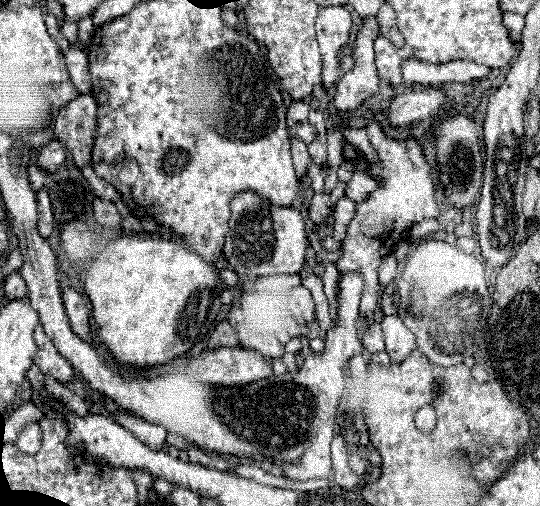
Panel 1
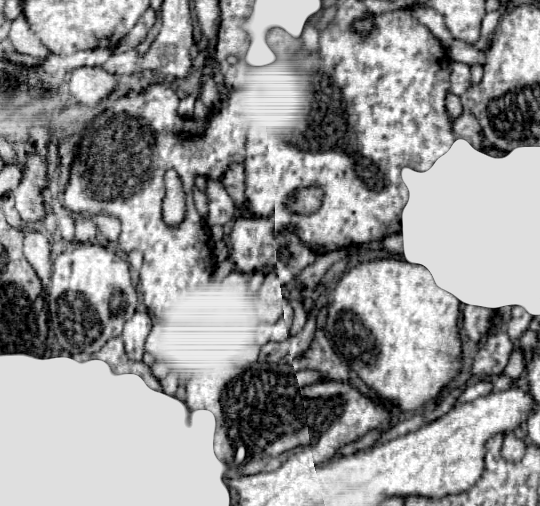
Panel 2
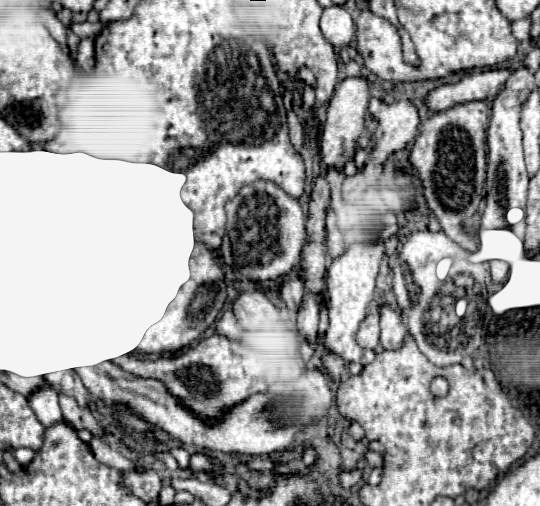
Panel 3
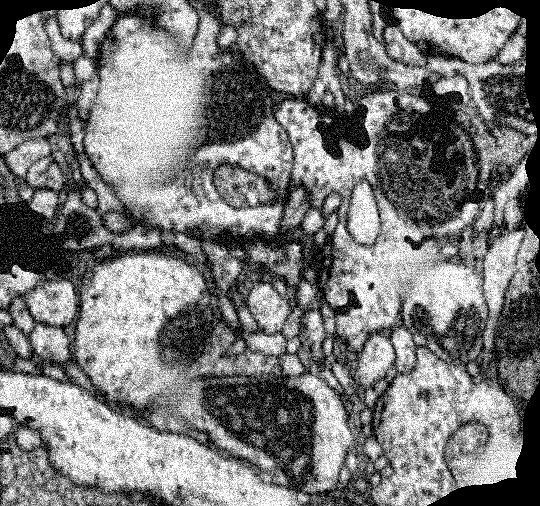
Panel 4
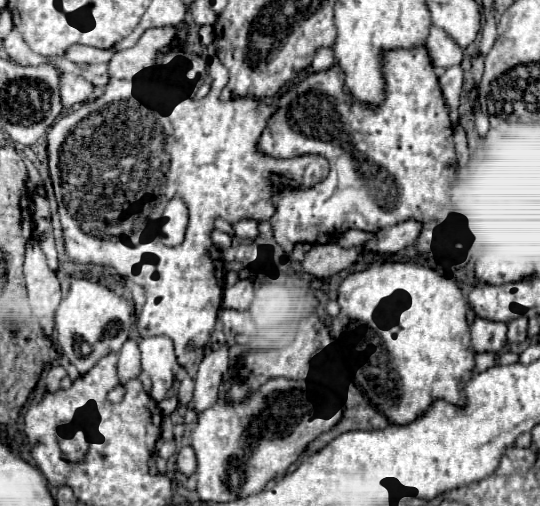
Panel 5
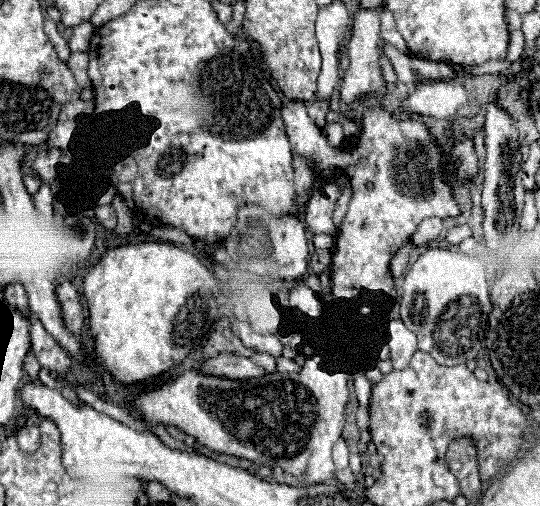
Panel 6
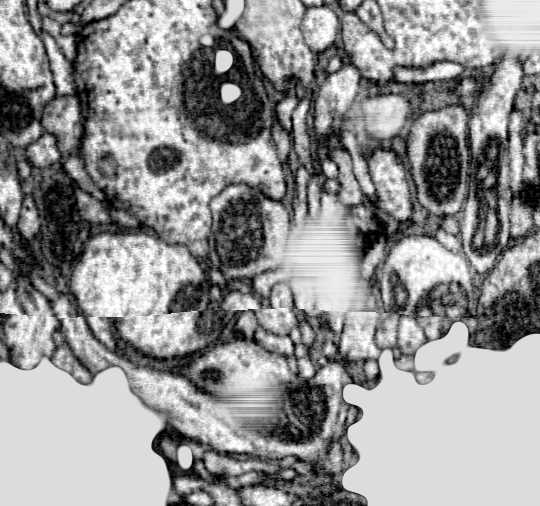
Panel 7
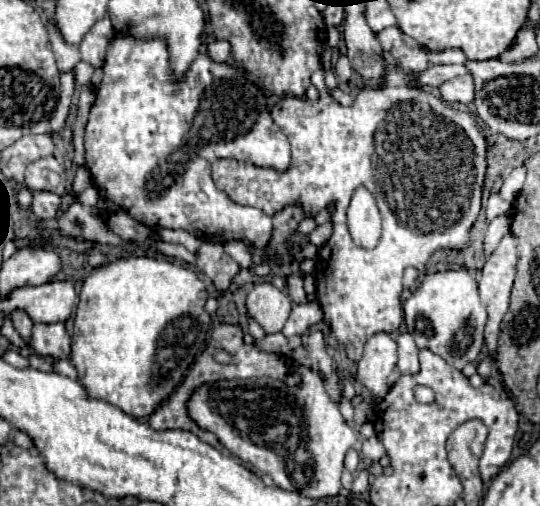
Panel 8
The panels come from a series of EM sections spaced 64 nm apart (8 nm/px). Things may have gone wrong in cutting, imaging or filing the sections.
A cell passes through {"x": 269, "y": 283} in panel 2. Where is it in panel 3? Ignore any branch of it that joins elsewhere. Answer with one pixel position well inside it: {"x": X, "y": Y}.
{"x": 255, "y": 312}

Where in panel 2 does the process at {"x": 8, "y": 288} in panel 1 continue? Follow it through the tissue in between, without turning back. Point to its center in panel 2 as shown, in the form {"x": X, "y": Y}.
{"x": 521, "y": 315}

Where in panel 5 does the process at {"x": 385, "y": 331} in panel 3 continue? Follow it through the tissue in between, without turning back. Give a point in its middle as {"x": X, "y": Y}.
{"x": 128, "y": 366}

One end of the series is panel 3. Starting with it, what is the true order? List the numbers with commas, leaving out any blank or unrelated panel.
3, 7, 1, 6, 2, 4, 8, 5

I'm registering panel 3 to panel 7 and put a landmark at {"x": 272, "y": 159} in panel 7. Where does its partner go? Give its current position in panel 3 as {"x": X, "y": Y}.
{"x": 287, "y": 160}

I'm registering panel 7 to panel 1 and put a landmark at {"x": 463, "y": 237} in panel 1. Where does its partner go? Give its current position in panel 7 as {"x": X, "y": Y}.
{"x": 448, "y": 236}

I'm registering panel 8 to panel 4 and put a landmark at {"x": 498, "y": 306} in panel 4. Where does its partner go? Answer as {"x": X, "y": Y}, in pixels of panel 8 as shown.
{"x": 498, "y": 306}

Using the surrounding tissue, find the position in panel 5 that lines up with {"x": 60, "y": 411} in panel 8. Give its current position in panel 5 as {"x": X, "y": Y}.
{"x": 479, "y": 411}

